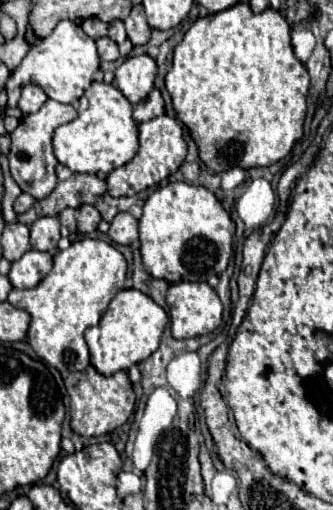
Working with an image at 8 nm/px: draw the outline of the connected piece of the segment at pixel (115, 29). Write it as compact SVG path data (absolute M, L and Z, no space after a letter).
M114 20L114 22L110 22L110 26L108 26L108 38L114 40L116 44L122 44L122 42L126 40L126 30L124 30L122 20Z

